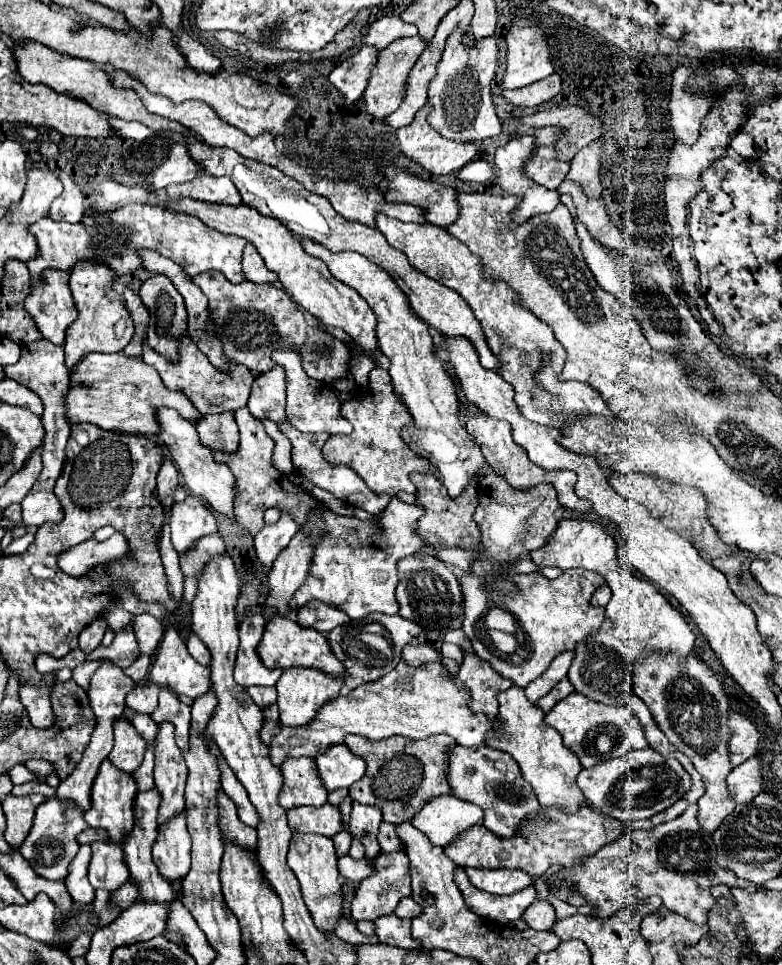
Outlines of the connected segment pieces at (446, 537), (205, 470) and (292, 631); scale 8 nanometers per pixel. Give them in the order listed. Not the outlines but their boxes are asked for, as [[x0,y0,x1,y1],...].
[[412,474,480,550],[158,408,238,520],[256,614,344,676]]

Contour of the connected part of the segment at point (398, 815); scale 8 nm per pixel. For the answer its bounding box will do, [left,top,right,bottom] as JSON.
[344,734,456,824]

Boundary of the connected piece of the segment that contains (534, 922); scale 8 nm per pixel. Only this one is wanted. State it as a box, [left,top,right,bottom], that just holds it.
[522,900,556,932]

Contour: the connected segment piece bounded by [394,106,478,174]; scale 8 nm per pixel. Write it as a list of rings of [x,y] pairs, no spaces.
[[[424,106],[422,110],[416,112],[416,118],[414,118],[414,122],[412,122],[410,126],[400,128],[400,130],[394,132],[396,138],[398,138],[398,144],[400,144],[400,146],[398,146],[400,152],[402,152],[406,158],[410,158],[410,160],[414,160],[416,164],[420,164],[422,168],[426,168],[428,172],[432,172],[432,174],[450,174],[450,172],[456,172],[456,170],[464,168],[468,162],[472,162],[472,158],[476,156],[478,148],[476,148],[474,144],[460,144],[460,142],[452,142],[452,140],[446,140],[444,136],[440,136],[440,134],[428,124],[428,120],[426,120],[428,112],[430,112],[430,108]]]

